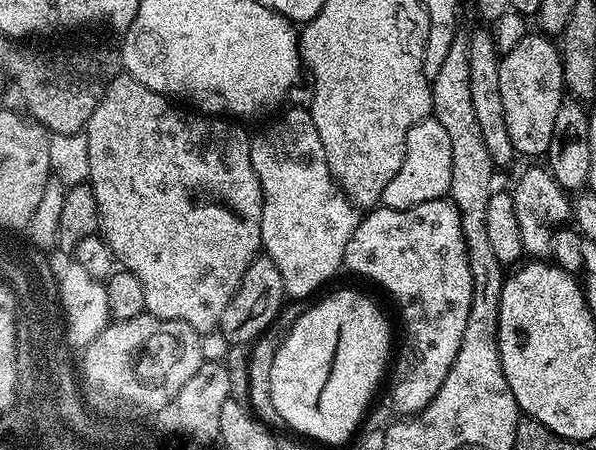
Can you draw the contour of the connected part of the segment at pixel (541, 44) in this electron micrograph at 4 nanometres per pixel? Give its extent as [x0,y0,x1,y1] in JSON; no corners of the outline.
[500,33,564,156]

